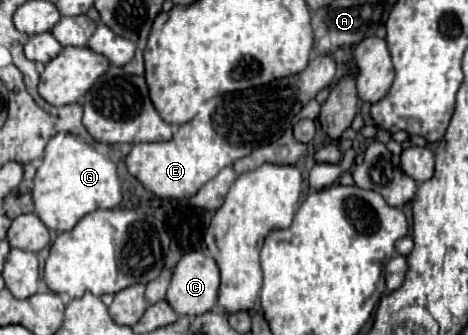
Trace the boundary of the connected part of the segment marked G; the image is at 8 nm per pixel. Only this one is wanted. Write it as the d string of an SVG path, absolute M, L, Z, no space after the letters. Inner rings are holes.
M65 132L55 134L47 142L43 164L37 168L31 194L35 214L49 230L55 232L71 230L85 214L97 208L117 208L123 200L113 160Z

